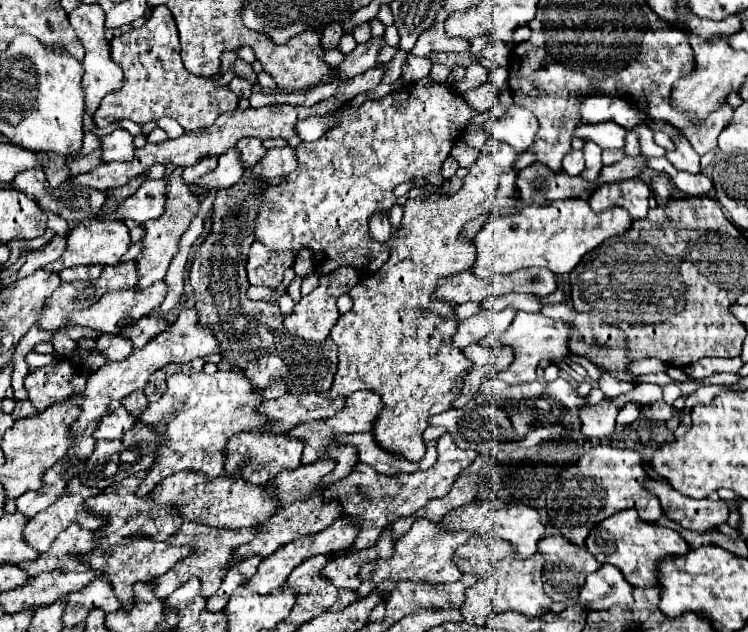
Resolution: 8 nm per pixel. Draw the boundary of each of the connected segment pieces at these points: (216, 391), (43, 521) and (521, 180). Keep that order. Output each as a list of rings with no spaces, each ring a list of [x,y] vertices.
[[[240,369],[218,371],[214,375],[170,375],[160,401],[148,403],[148,407],[136,417],[138,421],[152,425],[154,431],[164,437],[162,449],[156,453],[154,463],[148,467],[148,475],[138,487],[138,495],[150,493],[164,477],[178,471],[200,471],[206,479],[222,475],[228,439],[264,425],[266,417],[254,411],[260,401],[262,397],[250,389],[250,381]]]
[[[72,477],[72,479],[66,483],[64,495],[60,495],[48,509],[40,511],[38,515],[34,515],[34,517],[26,523],[26,531],[24,531],[24,535],[26,535],[26,543],[28,543],[30,547],[34,547],[38,553],[44,553],[44,551],[52,545],[52,541],[56,539],[56,535],[58,535],[60,531],[64,531],[68,525],[78,525],[78,527],[82,527],[82,529],[90,529],[90,531],[98,529],[98,527],[102,525],[104,519],[90,517],[88,511],[84,509],[84,501],[86,501],[88,497],[96,495],[96,493],[98,493],[96,489],[90,489],[90,487],[80,485],[78,477]]]
[[[538,161],[530,167],[518,171],[518,197],[522,197],[522,205],[544,203],[544,199],[568,199],[568,197],[586,197],[594,193],[594,183],[588,183],[582,177],[570,177],[566,171],[550,173],[546,165],[538,165]]]

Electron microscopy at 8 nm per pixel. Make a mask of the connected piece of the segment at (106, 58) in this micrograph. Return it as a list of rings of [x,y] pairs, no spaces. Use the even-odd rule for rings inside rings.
[[[92,3],[92,5],[80,5],[76,11],[72,11],[70,15],[70,25],[76,31],[78,39],[82,41],[84,49],[86,49],[86,57],[82,61],[86,73],[82,77],[82,85],[86,91],[86,113],[94,115],[98,111],[98,105],[102,103],[102,97],[106,97],[108,93],[114,93],[118,89],[122,89],[122,81],[124,81],[124,73],[122,69],[112,61],[110,57],[110,45],[104,39],[104,13],[102,9]]]

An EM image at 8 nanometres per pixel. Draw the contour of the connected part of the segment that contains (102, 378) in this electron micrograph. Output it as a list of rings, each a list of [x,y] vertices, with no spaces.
[[[182,309],[180,317],[176,319],[176,323],[172,323],[166,331],[162,331],[154,339],[150,339],[142,349],[134,349],[132,355],[128,359],[120,361],[120,363],[102,365],[98,371],[94,371],[88,377],[88,383],[86,383],[86,389],[84,389],[84,403],[80,405],[82,413],[80,413],[78,421],[74,421],[74,425],[70,425],[70,437],[74,441],[70,443],[70,449],[66,453],[70,463],[64,465],[64,469],[72,467],[72,465],[78,465],[86,457],[90,457],[90,453],[94,451],[92,433],[96,431],[98,419],[106,413],[106,405],[110,401],[122,401],[132,391],[144,389],[148,379],[150,379],[150,375],[156,373],[158,369],[162,369],[164,365],[186,363],[186,361],[192,361],[194,357],[206,357],[210,353],[220,353],[216,337],[210,333],[208,327],[196,325],[196,321],[198,321],[198,317],[196,317],[194,309]]]

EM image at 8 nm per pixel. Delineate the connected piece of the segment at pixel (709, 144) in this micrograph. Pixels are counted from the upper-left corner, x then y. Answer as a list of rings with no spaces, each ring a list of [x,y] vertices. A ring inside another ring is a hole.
[[[726,103],[716,111],[716,115],[710,115],[708,121],[704,121],[704,125],[692,125],[686,117],[686,121],[682,121],[682,129],[690,141],[690,145],[694,147],[694,151],[698,155],[704,155],[708,151],[712,151],[716,147],[716,139],[720,135],[722,129],[726,129],[726,125],[730,125],[730,117],[732,117],[732,107],[728,107]]]

